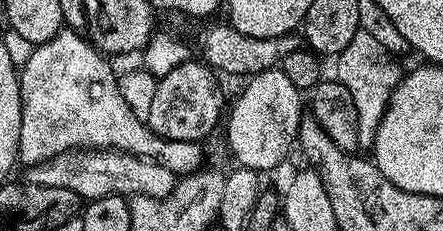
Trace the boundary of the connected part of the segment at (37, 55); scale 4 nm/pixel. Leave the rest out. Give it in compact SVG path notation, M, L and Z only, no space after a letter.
M64 28L57 32L57 36L53 36L53 40L49 40L45 44L34 47L32 54L19 70L19 91L21 92L21 104L23 111L21 112L21 136L19 137L19 157L20 163L27 166L35 166L39 162L48 162L53 156L64 154L66 150L126 150L129 154L135 154L138 158L151 158L157 164L161 164L161 168L169 168L169 172L173 172L176 176L185 174L193 174L196 170L204 165L203 162L203 145L202 141L186 142L185 140L169 140L165 136L161 136L157 132L153 132L147 127L146 121L138 119L133 108L126 102L125 96L119 87L119 78L117 74L111 71L108 59L96 47L91 45L82 34L77 33L70 28Z

